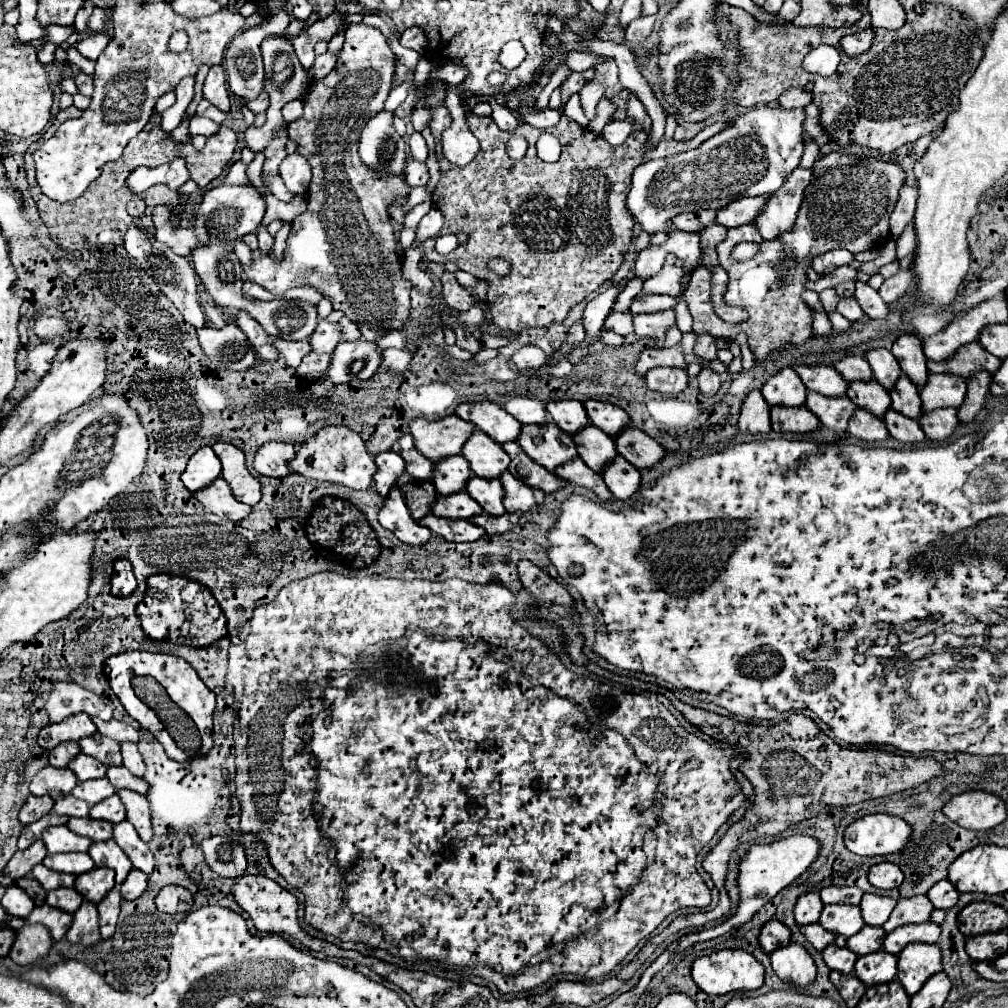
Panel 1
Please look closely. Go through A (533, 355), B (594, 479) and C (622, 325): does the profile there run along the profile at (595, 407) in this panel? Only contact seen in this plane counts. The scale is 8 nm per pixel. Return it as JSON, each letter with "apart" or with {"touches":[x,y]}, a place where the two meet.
{"A":"apart","B":"apart","C":"apart"}

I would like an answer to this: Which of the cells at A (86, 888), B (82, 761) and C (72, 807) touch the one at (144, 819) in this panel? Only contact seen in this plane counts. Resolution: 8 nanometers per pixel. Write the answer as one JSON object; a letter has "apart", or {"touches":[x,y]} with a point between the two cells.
{"A":"apart","B":"apart","C":"apart"}

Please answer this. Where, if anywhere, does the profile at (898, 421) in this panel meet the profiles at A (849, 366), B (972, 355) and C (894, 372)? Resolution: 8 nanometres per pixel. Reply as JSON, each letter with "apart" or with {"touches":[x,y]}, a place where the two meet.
{"A":"apart","B":"apart","C":"apart"}

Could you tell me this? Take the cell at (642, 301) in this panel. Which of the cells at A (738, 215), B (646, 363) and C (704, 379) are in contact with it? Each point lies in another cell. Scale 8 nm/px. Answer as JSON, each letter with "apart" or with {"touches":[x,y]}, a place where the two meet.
{"A":"apart","B":"apart","C":"apart"}

